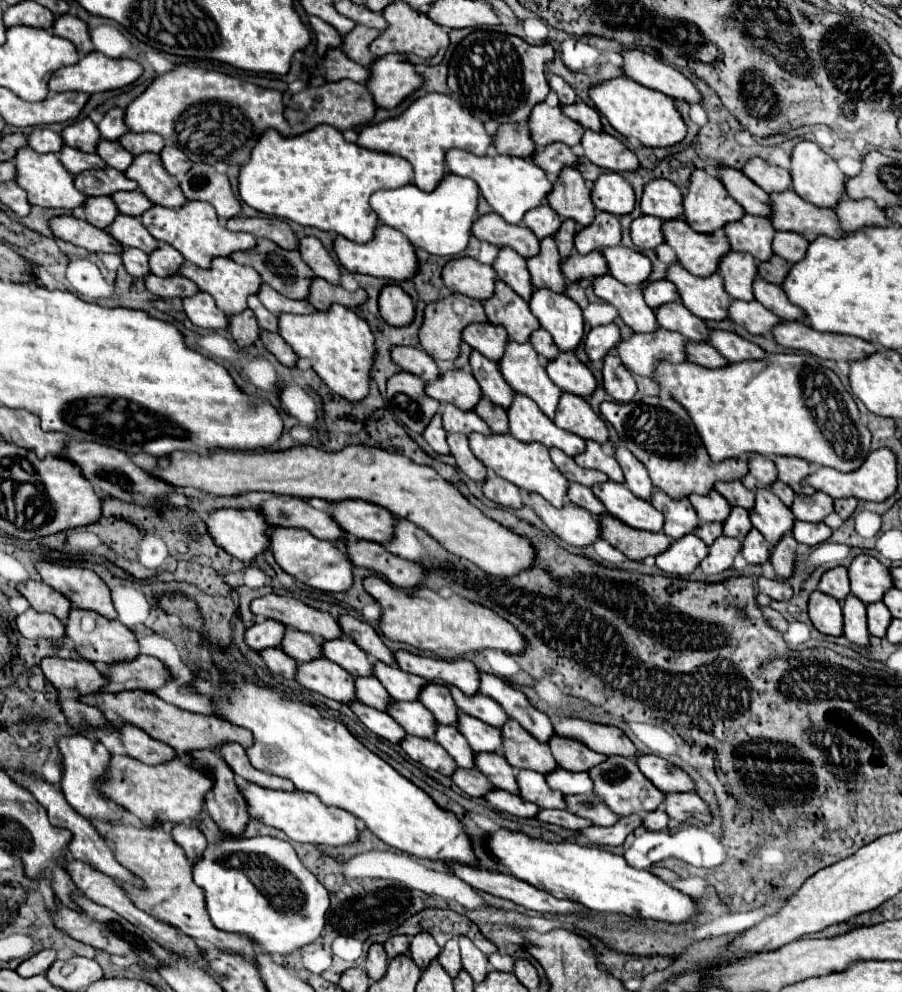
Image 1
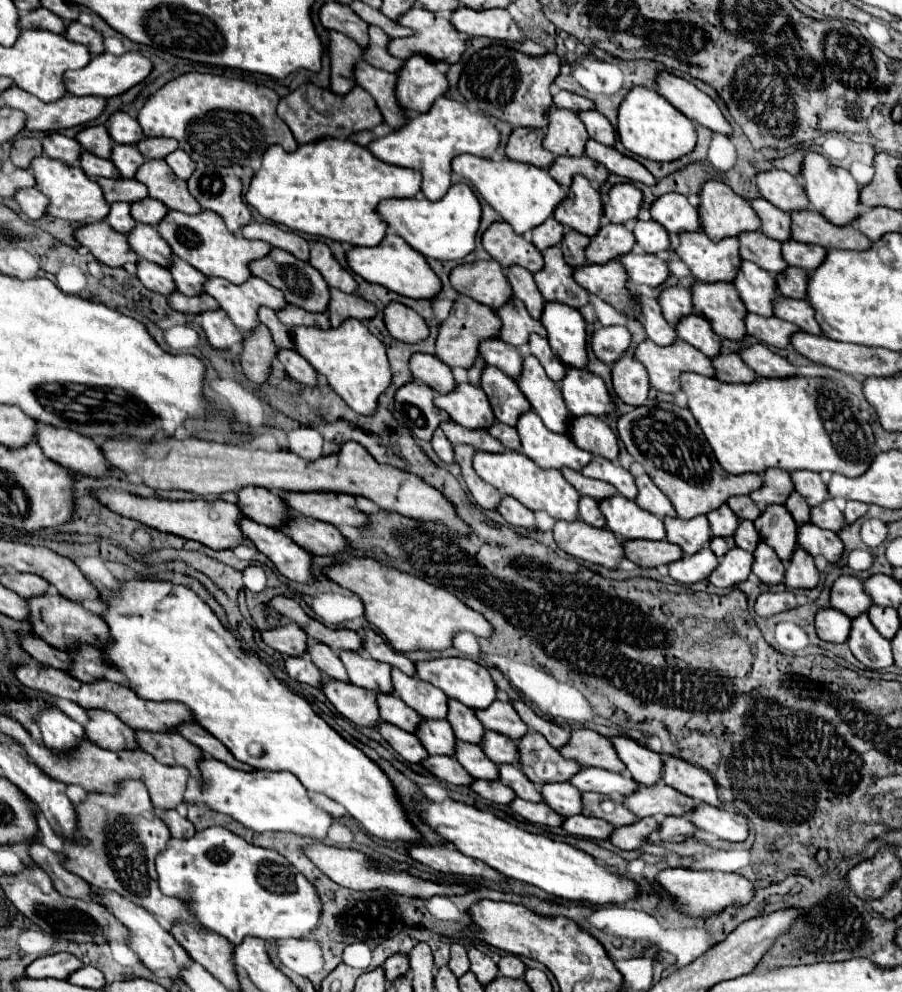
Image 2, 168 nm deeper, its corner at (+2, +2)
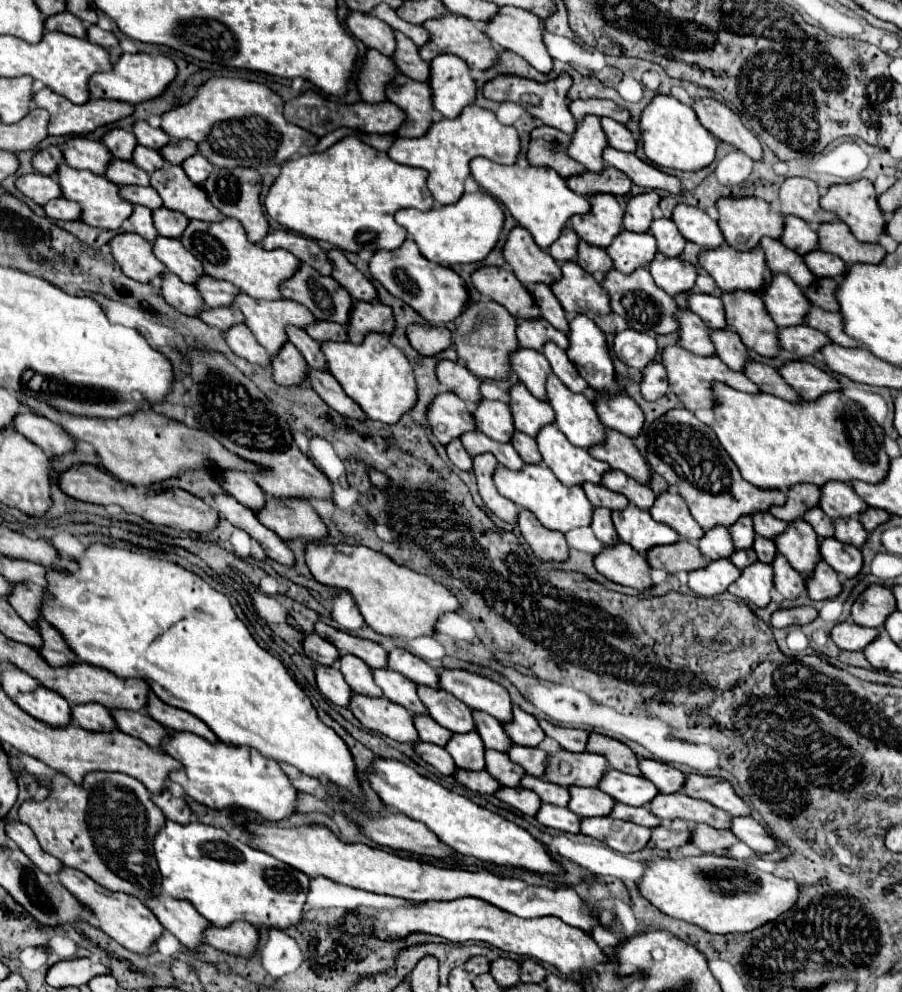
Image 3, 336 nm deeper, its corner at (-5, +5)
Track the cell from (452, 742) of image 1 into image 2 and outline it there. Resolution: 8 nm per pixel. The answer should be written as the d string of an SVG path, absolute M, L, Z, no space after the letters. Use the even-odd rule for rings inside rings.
M457 741L455 759L475 779L487 779L487 781L495 781L497 779L497 763L487 759L487 755L483 753L481 745L469 745L465 741Z

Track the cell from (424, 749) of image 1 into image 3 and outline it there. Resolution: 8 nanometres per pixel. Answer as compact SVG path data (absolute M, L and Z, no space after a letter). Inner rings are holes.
M456 768L454 770L454 778L456 778L456 782L460 782L466 788L470 788L474 792L480 792L480 794L494 794L494 790L500 788L500 784L486 770L474 772L474 770Z

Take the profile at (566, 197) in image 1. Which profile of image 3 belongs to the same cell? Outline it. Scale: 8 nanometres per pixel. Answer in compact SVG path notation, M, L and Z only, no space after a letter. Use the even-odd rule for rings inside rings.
M590 194L590 212L570 218L574 232L588 244L606 248L612 238L622 230L624 210L612 194Z

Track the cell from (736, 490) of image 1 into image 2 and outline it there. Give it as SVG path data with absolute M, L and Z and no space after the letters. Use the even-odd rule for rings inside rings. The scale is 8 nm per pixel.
M731 497L727 501L727 505L733 509L733 513L739 517L739 519L749 519L749 521L755 521L763 509L757 507L755 501L751 501L749 497Z

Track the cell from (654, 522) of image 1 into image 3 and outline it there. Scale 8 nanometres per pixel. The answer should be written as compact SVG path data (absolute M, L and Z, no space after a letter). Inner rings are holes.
M630 504L624 510L614 510L612 522L614 522L614 528L616 528L620 540L628 542L640 554L648 552L652 546L672 544L672 542L680 540L676 530L650 518L648 510L640 510Z

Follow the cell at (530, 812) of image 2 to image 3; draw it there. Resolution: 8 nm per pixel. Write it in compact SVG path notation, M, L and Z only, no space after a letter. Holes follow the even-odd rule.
M542 804L536 820L542 826L548 828L556 828L556 830L564 830L564 832L572 832L578 834L580 832L580 816L574 814L568 808L560 808L560 806L552 806L552 804Z

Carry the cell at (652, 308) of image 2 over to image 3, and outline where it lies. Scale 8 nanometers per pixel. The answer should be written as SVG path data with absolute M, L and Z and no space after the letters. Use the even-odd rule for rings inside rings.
M678 310L674 318L678 322L678 344L682 348L700 356L714 354L714 346L708 338L708 326L704 326L696 314L692 314L690 310Z

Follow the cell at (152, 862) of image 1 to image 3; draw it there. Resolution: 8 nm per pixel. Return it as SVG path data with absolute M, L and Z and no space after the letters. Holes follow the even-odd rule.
M92 772L84 784L74 784L64 774L54 774L50 796L42 802L30 800L20 806L20 822L28 824L36 834L40 846L56 856L64 866L74 868L90 876L100 886L112 892L128 892L140 900L154 896L154 886L160 884L160 874L154 858L154 838L164 828L166 816L152 802L148 788L126 774L118 772Z

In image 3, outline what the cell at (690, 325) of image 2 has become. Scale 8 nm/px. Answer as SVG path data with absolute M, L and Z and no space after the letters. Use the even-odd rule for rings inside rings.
M728 328L710 330L710 340L714 344L718 358L724 360L728 368L732 368L732 370L744 368L746 346L742 344L742 340L738 338L738 334L734 330L728 330Z

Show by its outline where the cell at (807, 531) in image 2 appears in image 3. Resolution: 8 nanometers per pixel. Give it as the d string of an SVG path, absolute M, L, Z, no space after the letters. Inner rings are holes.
M820 538L820 554L822 558L846 578L852 578L862 568L862 554L852 544L842 544L836 538Z

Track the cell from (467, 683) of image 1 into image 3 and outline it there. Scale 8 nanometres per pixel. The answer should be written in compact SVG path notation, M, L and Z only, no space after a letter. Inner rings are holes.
M440 668L440 688L454 694L472 710L484 710L496 720L512 718L512 702L504 686L468 670Z

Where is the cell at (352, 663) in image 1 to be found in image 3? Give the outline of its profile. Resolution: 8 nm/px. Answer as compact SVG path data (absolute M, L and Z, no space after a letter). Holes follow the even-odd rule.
M390 668L372 670L372 678L388 700L404 706L414 716L416 714L426 714L424 704L420 702L418 694L416 694L416 684L412 680L404 678L400 672L394 672Z

